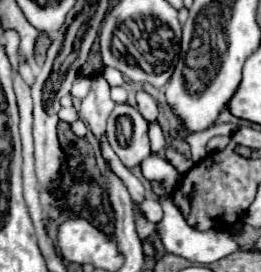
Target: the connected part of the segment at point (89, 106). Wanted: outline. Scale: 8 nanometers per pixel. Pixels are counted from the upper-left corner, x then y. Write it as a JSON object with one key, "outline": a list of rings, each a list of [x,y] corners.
{"outline":[[[103,75],[91,77],[91,91],[81,101],[81,117],[87,121],[97,141],[101,141],[105,135],[105,121],[113,107],[115,103],[109,97],[109,83],[103,79]]]}

